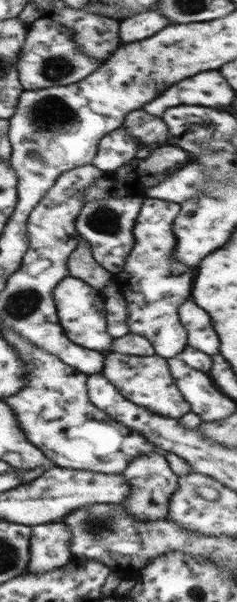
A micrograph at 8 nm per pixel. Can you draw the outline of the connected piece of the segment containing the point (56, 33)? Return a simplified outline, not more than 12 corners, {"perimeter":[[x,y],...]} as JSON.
{"perimeter":[[50,17],[28,25],[17,61],[26,91],[88,77],[104,61]]}

